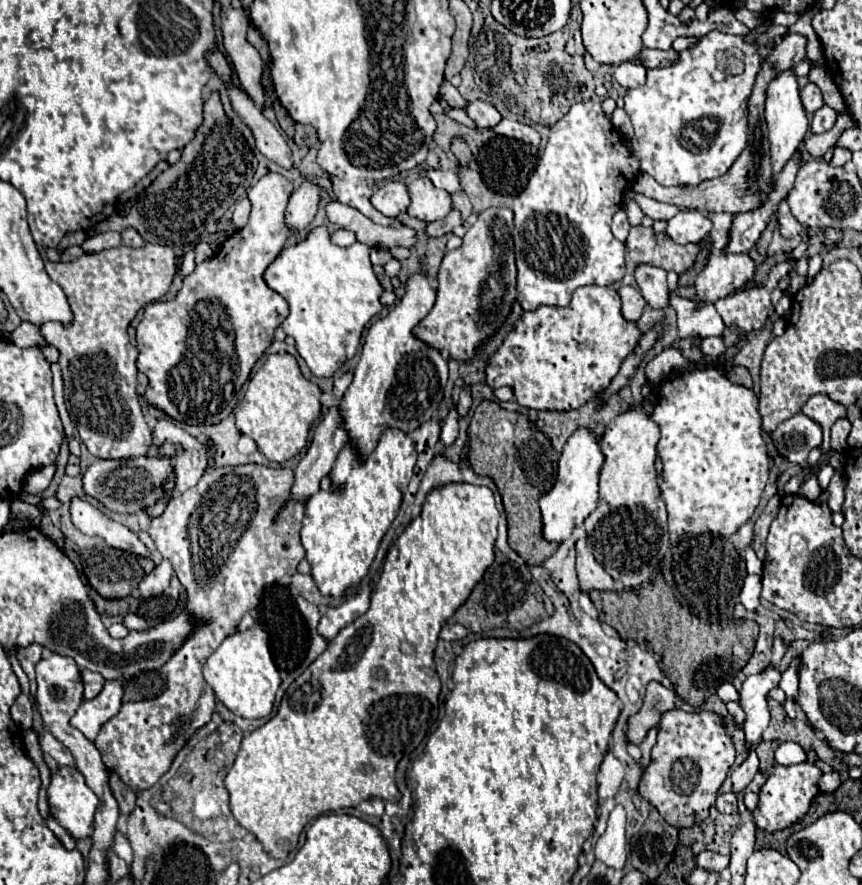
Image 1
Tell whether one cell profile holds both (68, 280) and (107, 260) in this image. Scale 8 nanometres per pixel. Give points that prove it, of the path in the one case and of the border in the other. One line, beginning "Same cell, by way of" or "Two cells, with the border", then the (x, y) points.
Same cell, by way of (86, 265)

